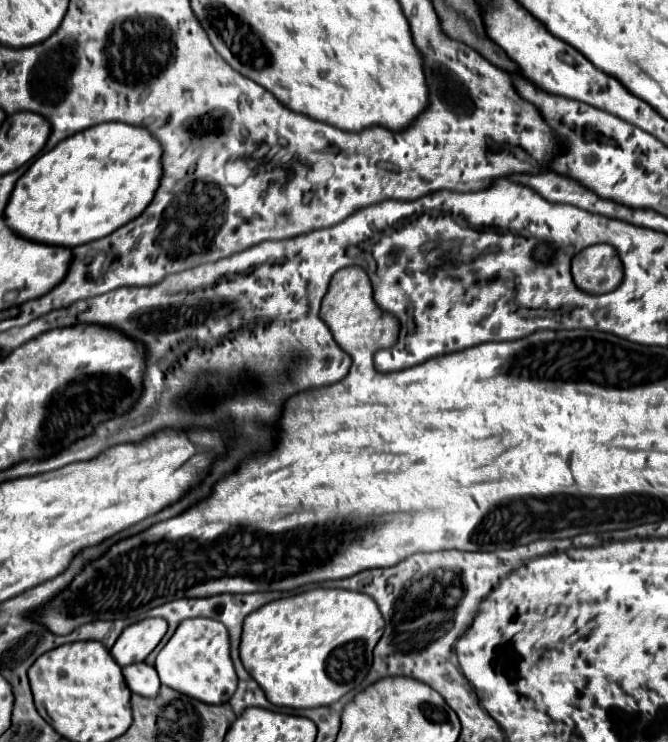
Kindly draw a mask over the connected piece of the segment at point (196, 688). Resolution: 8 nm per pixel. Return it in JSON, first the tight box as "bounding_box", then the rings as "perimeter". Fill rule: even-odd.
{"bounding_box":[155,617,237,705],"perimeter":[[[207,617],[185,619],[167,645],[159,651],[155,669],[163,685],[211,705],[227,703],[237,689],[237,673],[229,657],[227,627]]]}

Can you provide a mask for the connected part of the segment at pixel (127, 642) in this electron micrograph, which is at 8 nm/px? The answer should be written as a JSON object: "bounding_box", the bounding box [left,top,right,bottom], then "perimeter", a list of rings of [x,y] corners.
{"bounding_box":[111,617,167,667],"perimeter":[[[149,617],[137,621],[123,629],[119,639],[115,641],[111,655],[117,659],[121,667],[145,661],[145,657],[159,645],[163,635],[167,633],[167,621],[159,617]]]}

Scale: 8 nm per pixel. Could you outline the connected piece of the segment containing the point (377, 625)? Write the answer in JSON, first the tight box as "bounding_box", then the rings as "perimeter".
{"bounding_box":[241,589,383,709],"perimeter":[[[311,589],[289,595],[253,611],[243,625],[241,661],[247,673],[263,687],[267,699],[277,707],[307,709],[339,701],[347,691],[361,685],[373,661],[373,647],[383,635],[383,617],[377,603],[365,593],[345,589]]]}

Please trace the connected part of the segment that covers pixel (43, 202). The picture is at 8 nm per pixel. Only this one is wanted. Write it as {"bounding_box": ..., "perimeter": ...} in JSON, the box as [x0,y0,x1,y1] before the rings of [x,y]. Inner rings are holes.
{"bounding_box":[5,123,163,247],"perimeter":[[[101,123],[79,131],[33,161],[11,193],[11,199],[5,207],[5,219],[9,227],[15,229],[15,233],[21,237],[47,245],[77,247],[107,237],[115,229],[139,217],[153,201],[153,195],[163,177],[161,155],[161,143],[145,127],[127,123]]]}

